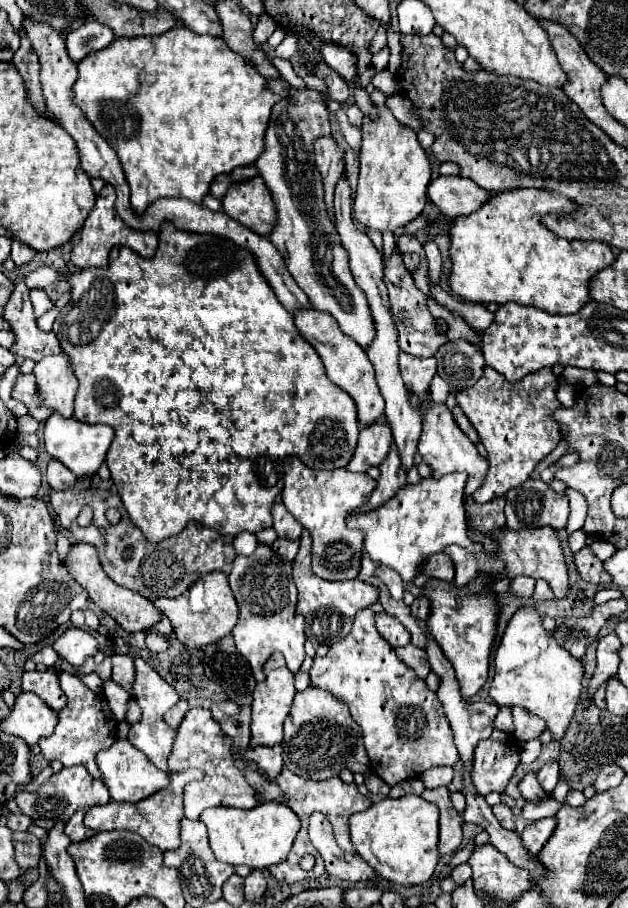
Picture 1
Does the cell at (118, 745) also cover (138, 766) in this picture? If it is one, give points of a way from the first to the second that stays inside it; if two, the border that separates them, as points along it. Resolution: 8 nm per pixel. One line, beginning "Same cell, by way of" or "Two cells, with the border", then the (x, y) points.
Same cell, by way of (129, 753)

